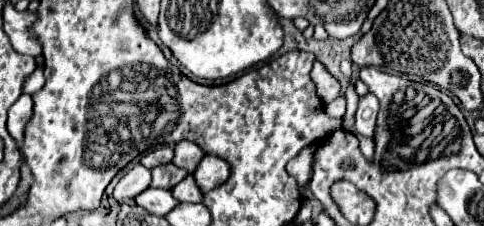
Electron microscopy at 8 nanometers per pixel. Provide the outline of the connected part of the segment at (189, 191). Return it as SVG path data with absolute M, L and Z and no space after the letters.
M189 175L189 177L185 177L185 181L177 183L177 185L171 189L171 193L173 193L173 197L191 197L191 199L179 199L179 201L201 203L201 199L203 199L201 191L199 191L199 189L197 189L197 185L195 185L193 175Z

